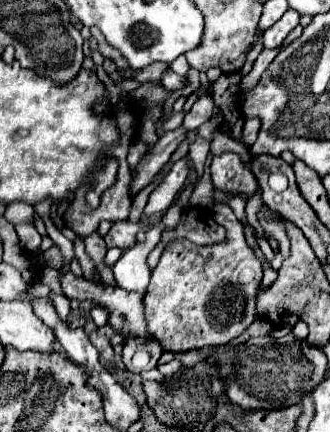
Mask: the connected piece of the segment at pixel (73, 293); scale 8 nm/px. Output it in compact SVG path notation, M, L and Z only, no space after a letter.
M72 273L62 275L62 291L68 299L78 299L78 301L88 301L88 303L96 303L98 307L104 307L108 311L108 325L122 335L124 339L128 337L144 337L150 341L156 341L156 337L150 335L148 327L146 327L146 317L144 317L144 305L142 299L144 295L134 293L134 291L124 291L120 287L108 287L104 283L96 283L96 281L88 281L84 277L74 277Z

